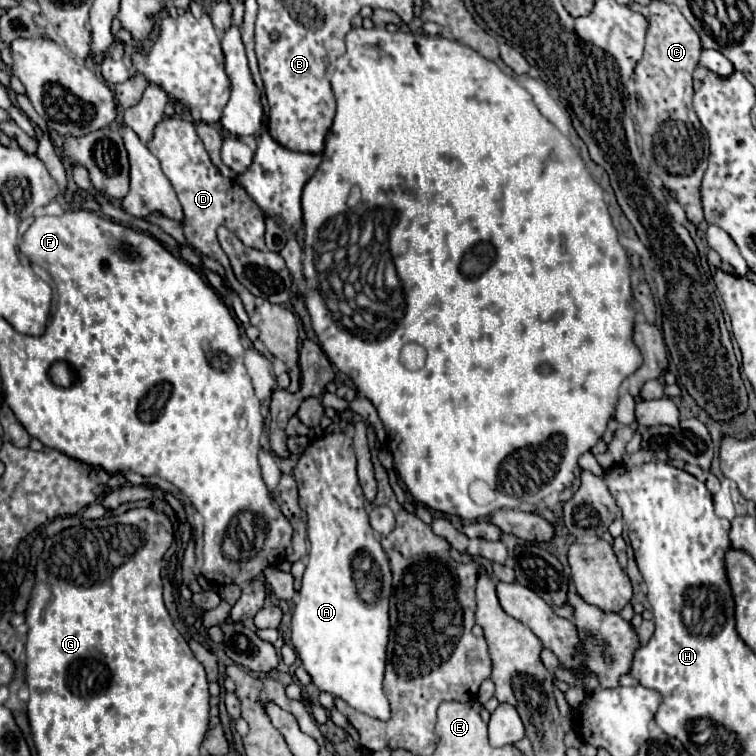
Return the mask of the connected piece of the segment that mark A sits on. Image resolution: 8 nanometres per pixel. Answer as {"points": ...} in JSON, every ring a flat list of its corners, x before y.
{"points":[[343,432,325,434,313,440,301,454,293,476,299,488,299,504,307,512,307,536,309,536,309,558,303,574,299,602,293,610,291,620,291,642,303,668,309,672,313,684,335,698,345,700,355,710,389,720,389,700,383,694,383,672,385,672,385,648,389,640,389,596,391,596,391,570,387,554,379,540,373,536,369,516,365,510,365,496,357,482,357,460,353,440]]}

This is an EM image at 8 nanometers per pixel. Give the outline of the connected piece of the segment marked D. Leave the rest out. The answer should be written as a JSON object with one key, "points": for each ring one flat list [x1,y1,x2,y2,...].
{"points":[[171,116,167,120,163,120,157,128,155,128,155,138,151,140,151,144,147,144,147,148,151,150,151,154,155,154,161,162,161,168,165,172,165,176,171,180,177,198,183,206,185,212,185,222,183,222,183,232,185,238,189,240,189,244,193,244,193,248,201,250,203,254,215,258,217,262,223,264,227,278,233,286,233,290,241,296,245,310,253,310,255,308,255,296,251,296,251,292,247,292,243,286,239,286,239,282,233,276,233,270,229,266,229,260,225,258,219,242,217,242,217,234,215,230,219,226,229,228,231,232,237,234,239,240,243,240,245,246,257,248,257,250,265,250,265,222,263,222,263,212,261,208,251,200,251,196,245,192,245,188,231,180,225,178,215,164,209,160,209,154,201,142,201,138,197,136,197,130,193,126,193,122,179,118,179,116]]}

